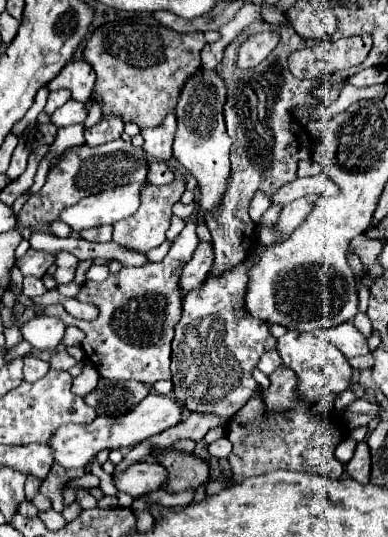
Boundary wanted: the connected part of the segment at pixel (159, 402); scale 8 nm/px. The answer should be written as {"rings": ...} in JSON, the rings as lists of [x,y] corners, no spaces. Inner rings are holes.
{"rings":[[[147,395],[141,405],[131,409],[131,413],[125,413],[123,417],[97,417],[89,425],[61,425],[47,443],[53,449],[53,461],[61,465],[63,469],[81,469],[87,467],[89,461],[103,449],[121,449],[127,445],[135,445],[145,441],[151,435],[157,435],[173,425],[179,423],[181,417],[181,405],[165,395]]]}

